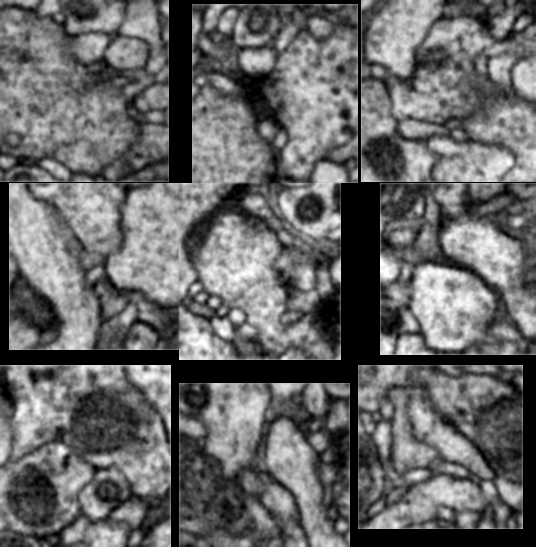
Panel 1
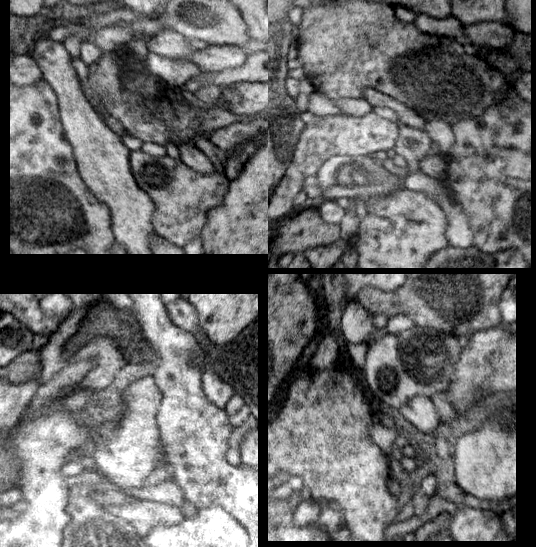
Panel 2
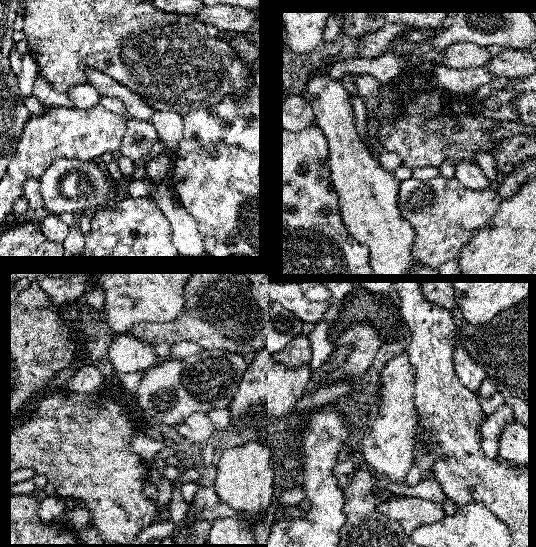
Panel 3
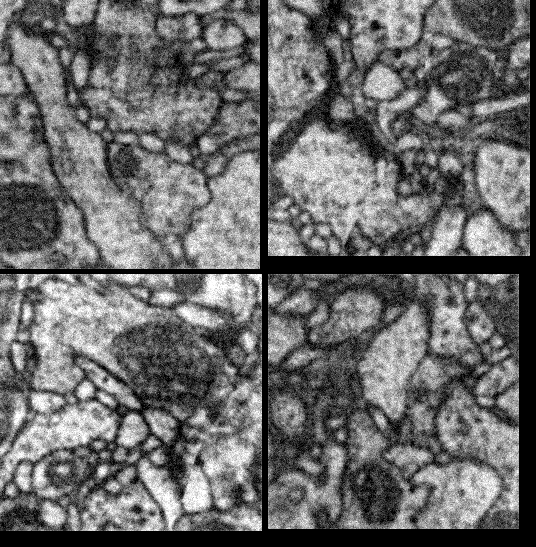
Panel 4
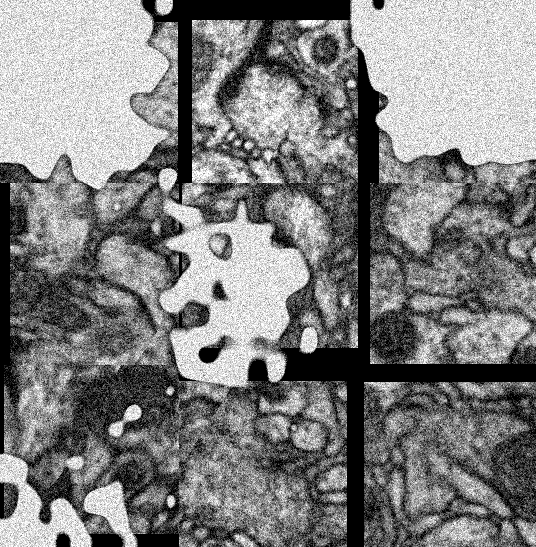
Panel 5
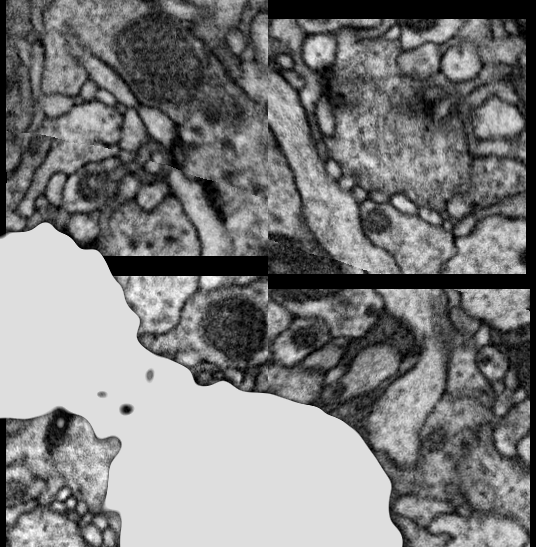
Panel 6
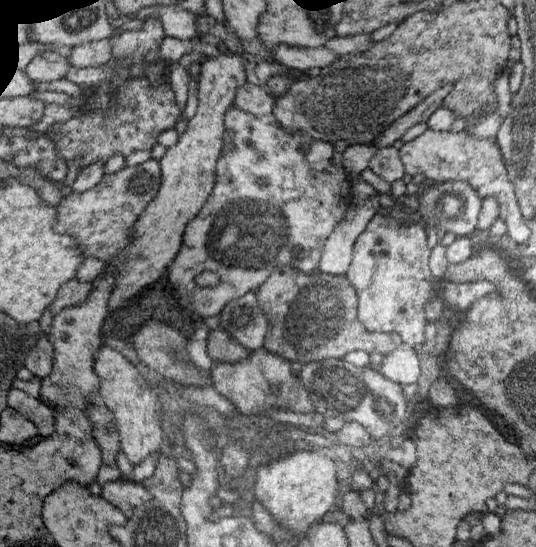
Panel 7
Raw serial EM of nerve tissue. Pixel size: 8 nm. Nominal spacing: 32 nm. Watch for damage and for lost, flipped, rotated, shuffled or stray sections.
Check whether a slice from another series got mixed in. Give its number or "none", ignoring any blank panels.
none

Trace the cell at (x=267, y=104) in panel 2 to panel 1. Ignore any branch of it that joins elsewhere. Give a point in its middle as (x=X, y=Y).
(x=160, y=96)

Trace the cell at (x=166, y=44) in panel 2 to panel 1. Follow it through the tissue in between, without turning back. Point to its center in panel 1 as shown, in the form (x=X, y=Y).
(x=89, y=48)

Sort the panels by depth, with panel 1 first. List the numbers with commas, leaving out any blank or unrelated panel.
1, 5, 6, 4, 7, 3, 2

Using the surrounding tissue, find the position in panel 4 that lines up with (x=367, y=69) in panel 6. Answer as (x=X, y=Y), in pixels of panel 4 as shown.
(x=125, y=28)

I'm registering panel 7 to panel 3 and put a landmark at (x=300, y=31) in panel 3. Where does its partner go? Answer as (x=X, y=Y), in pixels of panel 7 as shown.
(x=248, y=21)

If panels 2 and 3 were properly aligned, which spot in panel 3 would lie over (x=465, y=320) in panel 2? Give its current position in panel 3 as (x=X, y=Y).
(x=248, y=339)

